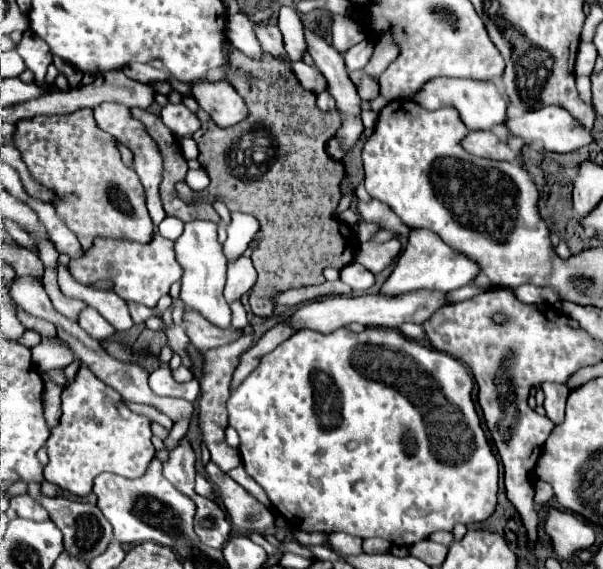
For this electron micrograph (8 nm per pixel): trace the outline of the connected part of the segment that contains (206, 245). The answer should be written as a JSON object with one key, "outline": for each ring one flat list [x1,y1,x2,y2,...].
{"outline":[[213,221,185,223,183,235,175,241,175,253,177,253,177,261,183,267,181,301,187,307,205,315,205,319,209,319,213,325,229,327,231,325,231,309,223,297,227,259,223,255,221,245,217,243,217,223,213,223]]}

